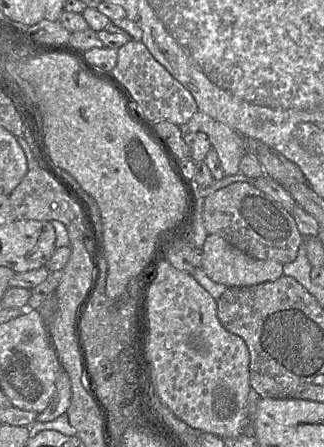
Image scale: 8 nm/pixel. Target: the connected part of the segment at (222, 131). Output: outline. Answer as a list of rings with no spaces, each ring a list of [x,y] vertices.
[[[197,111],[186,124],[192,133],[205,133],[218,154],[226,175],[239,173],[239,164],[247,153],[244,137],[228,125],[206,113]]]

